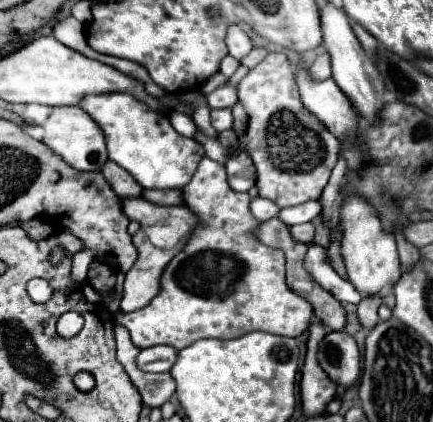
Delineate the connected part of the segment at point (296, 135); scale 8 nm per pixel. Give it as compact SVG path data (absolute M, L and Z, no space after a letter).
M283 52L267 54L263 62L259 62L255 68L247 72L247 76L237 86L239 100L243 102L249 124L245 134L239 138L239 148L253 160L257 170L257 192L261 198L269 198L277 206L297 206L309 200L319 200L323 188L329 182L331 170L337 164L339 158L339 140L313 116L309 110L301 106L297 84L293 82L293 70L291 62Z

